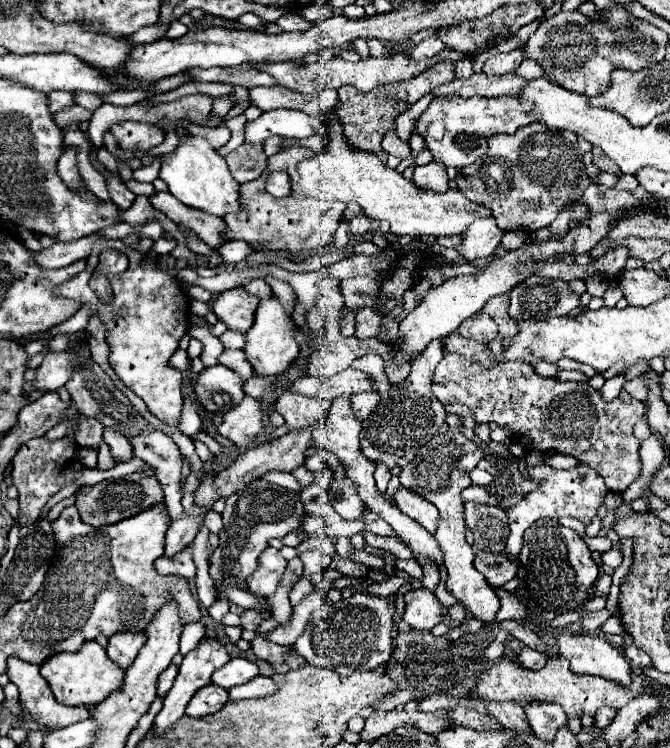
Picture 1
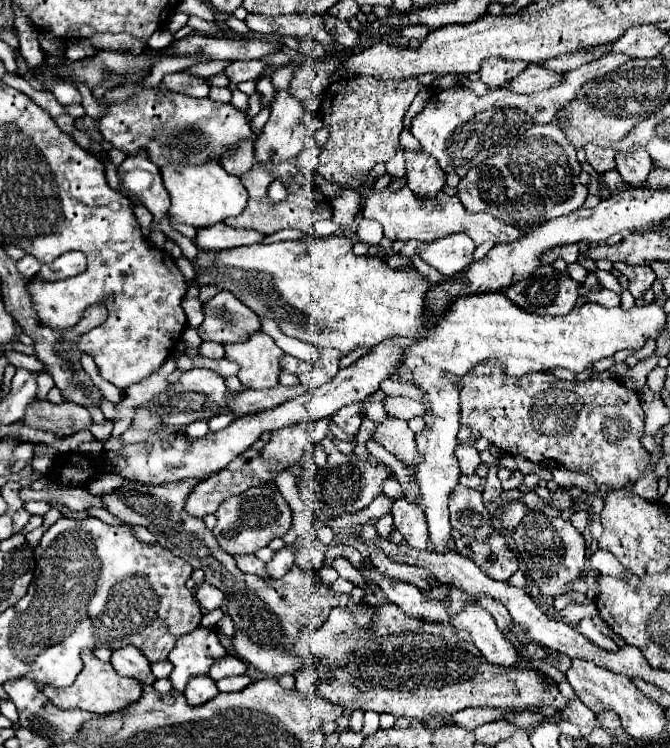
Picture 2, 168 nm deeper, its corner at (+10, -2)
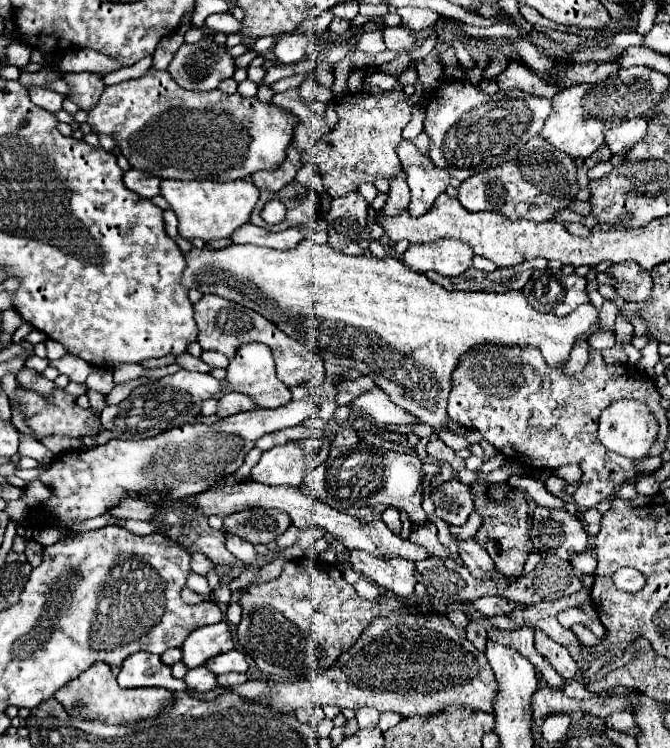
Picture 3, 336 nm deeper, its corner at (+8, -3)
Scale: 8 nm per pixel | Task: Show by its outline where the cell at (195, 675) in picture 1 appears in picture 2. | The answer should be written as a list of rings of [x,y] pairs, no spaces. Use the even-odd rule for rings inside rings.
[[[200,626],[188,634],[184,634],[168,660],[174,664],[174,670],[170,674],[170,680],[174,684],[174,690],[184,692],[184,686],[190,676],[208,674],[208,668],[218,658],[226,656],[226,648],[222,646],[216,630],[212,626]]]

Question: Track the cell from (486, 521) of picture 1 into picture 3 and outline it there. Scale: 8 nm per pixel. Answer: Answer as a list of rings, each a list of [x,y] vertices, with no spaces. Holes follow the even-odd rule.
[[[456,479],[438,485],[432,491],[432,501],[436,505],[436,515],[448,525],[464,525],[474,511],[474,493],[470,485]]]

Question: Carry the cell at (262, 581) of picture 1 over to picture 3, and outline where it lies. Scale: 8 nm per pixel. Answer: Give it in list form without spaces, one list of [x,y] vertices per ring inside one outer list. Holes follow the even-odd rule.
[[[226,533],[226,547],[230,549],[230,553],[232,553],[236,559],[240,559],[240,561],[246,563],[246,565],[256,563],[256,559],[258,559],[258,553],[256,553],[254,545],[242,541],[240,537],[234,537],[234,535],[228,535],[228,533]]]

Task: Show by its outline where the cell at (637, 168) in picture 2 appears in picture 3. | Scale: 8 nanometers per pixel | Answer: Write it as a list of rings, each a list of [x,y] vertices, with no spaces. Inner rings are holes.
[[[646,119],[622,121],[618,127],[606,131],[606,145],[610,147],[612,155],[624,155],[626,149],[632,149],[638,141],[646,137],[646,131],[648,131]]]

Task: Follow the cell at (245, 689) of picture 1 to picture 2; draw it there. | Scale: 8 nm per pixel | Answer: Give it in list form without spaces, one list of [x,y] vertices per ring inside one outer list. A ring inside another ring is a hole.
[[[244,674],[244,676],[232,676],[232,678],[224,678],[224,680],[218,680],[218,690],[220,692],[238,692],[238,690],[244,690],[252,680]]]

